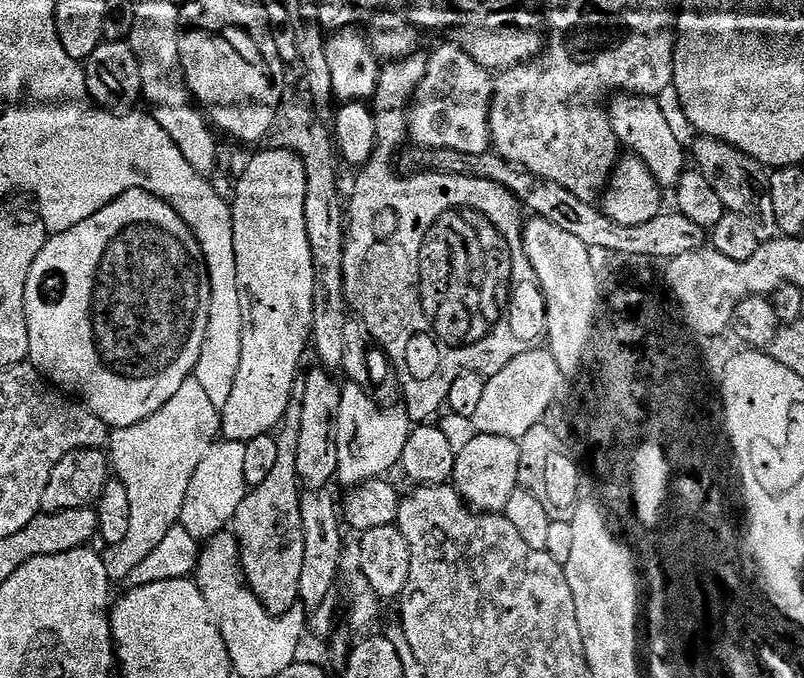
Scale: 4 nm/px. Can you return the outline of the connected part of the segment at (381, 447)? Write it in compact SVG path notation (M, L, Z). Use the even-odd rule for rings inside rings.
M351 382L340 389L342 407L338 410L338 470L336 480L345 484L345 489L360 487L371 480L387 477L393 467L399 465L402 450L406 450L408 433L414 425L408 419L408 410L403 406L386 408L369 389Z

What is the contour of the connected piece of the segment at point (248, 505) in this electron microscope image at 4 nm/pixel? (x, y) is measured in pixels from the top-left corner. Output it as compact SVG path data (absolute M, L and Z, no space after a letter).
M281 458L272 474L276 478L262 482L262 486L247 493L231 527L240 543L240 567L247 586L270 614L281 616L300 604L298 584L302 578L302 558L306 558L306 542L300 501L284 496L284 484L279 480L279 476L296 476L295 459Z

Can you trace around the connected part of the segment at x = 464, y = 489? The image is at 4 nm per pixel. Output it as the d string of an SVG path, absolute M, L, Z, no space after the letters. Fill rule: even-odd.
M477 433L471 443L457 453L452 482L465 503L478 512L503 513L514 490L519 487L518 463L521 461L519 441L497 435Z

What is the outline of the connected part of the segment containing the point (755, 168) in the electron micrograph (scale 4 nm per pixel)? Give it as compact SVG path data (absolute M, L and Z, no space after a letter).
M700 136L690 149L696 155L695 167L714 186L718 198L722 198L722 206L734 214L742 214L742 218L750 221L754 235L761 242L775 240L780 236L778 222L774 218L774 205L770 198L770 172L763 164L758 163L750 154L742 154L734 146L709 136Z

